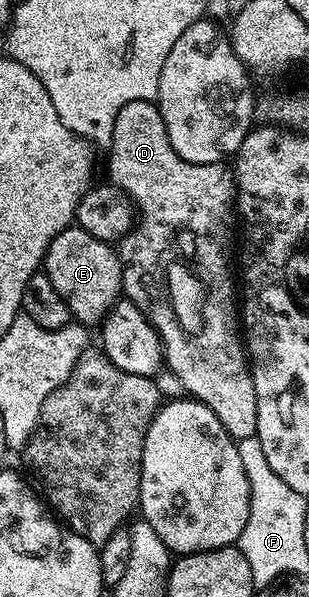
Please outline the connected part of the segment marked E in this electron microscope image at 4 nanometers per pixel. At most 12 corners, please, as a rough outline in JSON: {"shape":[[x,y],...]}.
{"shape":[[77,224],[44,273],[71,319],[97,327],[122,294],[117,249]]}

